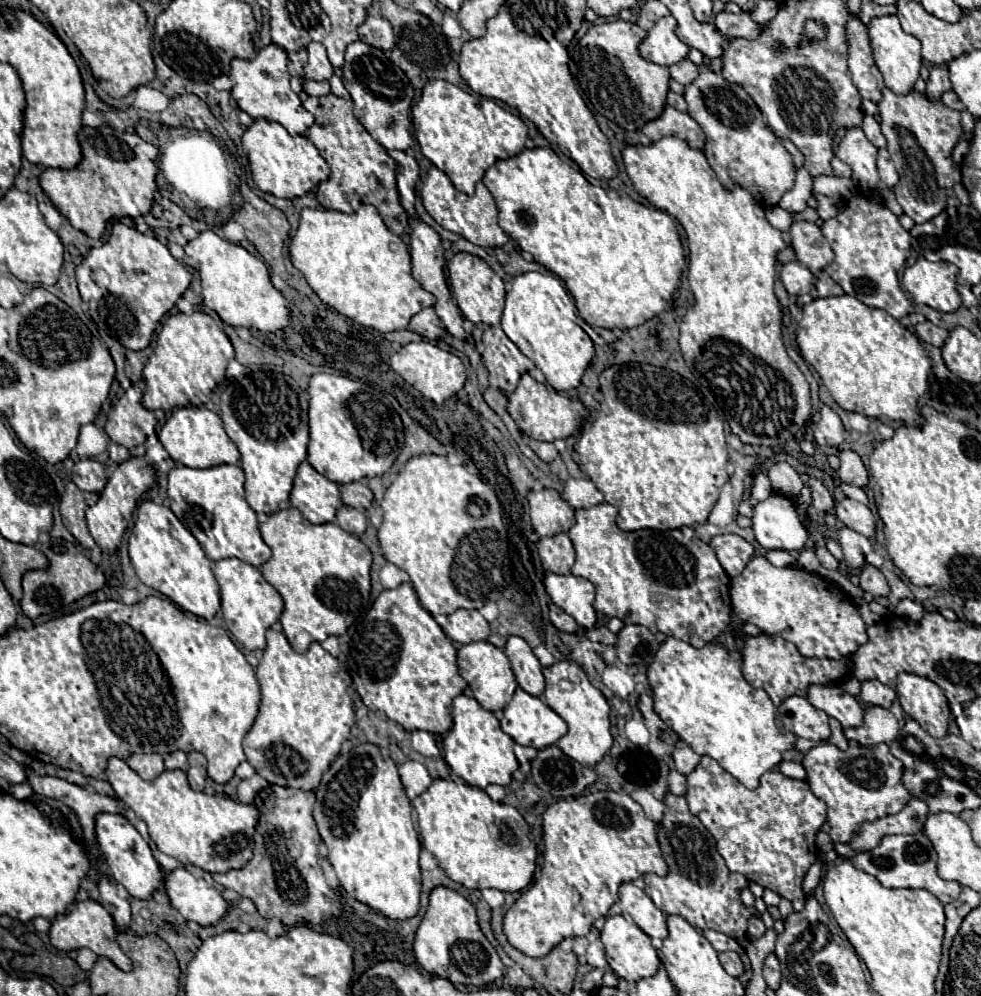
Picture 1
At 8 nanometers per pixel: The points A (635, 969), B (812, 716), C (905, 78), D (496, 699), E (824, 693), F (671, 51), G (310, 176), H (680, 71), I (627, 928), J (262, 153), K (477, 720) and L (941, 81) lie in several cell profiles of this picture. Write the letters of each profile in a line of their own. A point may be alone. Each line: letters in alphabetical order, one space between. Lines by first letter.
A I
B
C
D
E
F
G J
H
K
L

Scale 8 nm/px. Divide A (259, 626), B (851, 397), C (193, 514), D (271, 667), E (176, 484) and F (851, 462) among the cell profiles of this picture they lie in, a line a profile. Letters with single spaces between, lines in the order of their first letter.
A
B
C E
D
F

